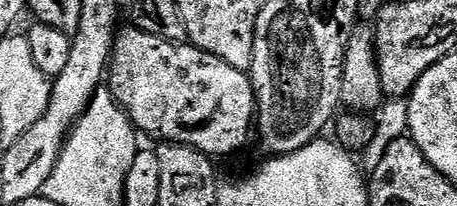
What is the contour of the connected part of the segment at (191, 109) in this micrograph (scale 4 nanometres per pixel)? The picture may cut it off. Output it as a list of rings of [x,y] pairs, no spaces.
[[[132,25],[122,26],[111,56],[111,79],[112,75],[113,97],[124,107],[138,132],[162,135],[160,138],[164,142],[182,143],[210,157],[235,154],[244,145],[245,138],[251,135],[257,109],[252,78],[188,41],[173,43],[170,39],[155,37]]]

